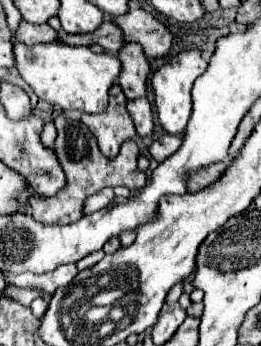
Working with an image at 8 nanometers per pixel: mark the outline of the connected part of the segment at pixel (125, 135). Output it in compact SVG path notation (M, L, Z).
M118 84L110 90L110 104L100 114L82 114L82 122L92 130L98 140L100 152L108 158L116 158L122 142L136 136L134 122L126 110L126 96Z

